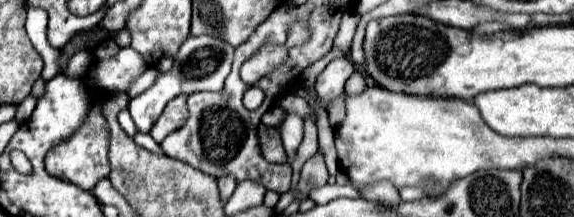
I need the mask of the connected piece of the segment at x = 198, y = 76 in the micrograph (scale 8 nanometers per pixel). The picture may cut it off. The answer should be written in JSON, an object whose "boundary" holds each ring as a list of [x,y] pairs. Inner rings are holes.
{"boundary":[[[191,35],[181,45],[181,49],[173,61],[173,69],[169,73],[161,73],[151,89],[147,89],[145,93],[131,99],[129,113],[137,125],[137,131],[149,133],[153,123],[159,119],[161,111],[165,109],[165,105],[181,93],[191,95],[197,91],[221,91],[223,81],[231,71],[231,61],[233,61],[233,47],[227,45],[227,41],[217,39],[217,37],[207,37],[207,35],[203,35],[203,37]]]}

